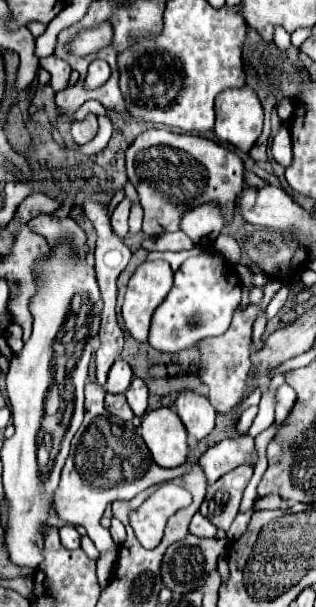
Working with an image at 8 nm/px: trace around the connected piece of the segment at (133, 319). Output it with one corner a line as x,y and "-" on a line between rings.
144,261
128,281
122,319
136,341
148,341
150,319
172,289
172,269
166,261

